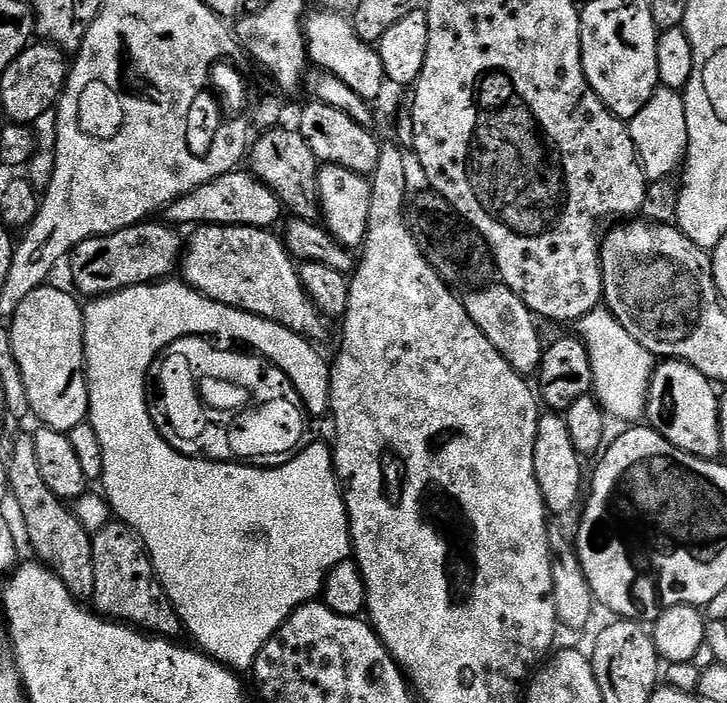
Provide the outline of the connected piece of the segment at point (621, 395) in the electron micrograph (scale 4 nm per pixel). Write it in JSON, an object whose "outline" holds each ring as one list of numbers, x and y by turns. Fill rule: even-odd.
{"outline":[[604,306,590,310,590,314,575,321,574,332,589,352,593,368,592,387,601,409,609,417,628,420,624,422,640,422,645,419,648,410,648,393,652,390,652,374,658,367,658,360,635,338,625,334,619,324,609,323,609,328,600,324,600,320,607,321,609,316]]}

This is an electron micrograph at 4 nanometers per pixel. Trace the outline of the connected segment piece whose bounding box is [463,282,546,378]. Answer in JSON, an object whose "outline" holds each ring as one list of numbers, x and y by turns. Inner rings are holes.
{"outline":[[493,282,483,288,469,291,463,297,464,308,470,314,472,321,490,338,490,342,504,355,506,362,515,372,528,378,539,373,540,361,545,352,545,345,540,345,540,328,537,317,532,315,532,311,510,290,503,282],[537,324,537,325,536,325]]}

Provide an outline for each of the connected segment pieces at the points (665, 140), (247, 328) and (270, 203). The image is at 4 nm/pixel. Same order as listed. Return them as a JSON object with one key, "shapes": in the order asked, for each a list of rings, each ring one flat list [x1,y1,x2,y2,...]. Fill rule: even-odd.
{"shapes":[[[657,88,650,102,646,102,646,106,642,106,642,110,638,110,638,114,628,124,628,132,632,135,636,152,640,156,640,165,649,181,666,179,675,168,677,171,683,165,684,154,688,150,683,95,674,88]],[[172,282,139,284,133,288,124,288,120,292,101,294,89,303,92,305,87,305,84,308,84,362,88,374,88,420,101,442,102,466,104,467,102,477,104,489,102,489,102,492,110,505,111,511,115,515,117,512,120,515,117,517,121,521,127,522,144,539,144,545,148,548,148,559,152,561,152,571,164,588,164,593,174,606,174,610,180,616,183,631,185,633,189,632,197,640,195,643,213,660,227,664,233,670,251,669,256,663,256,655,262,650,262,646,266,646,268,639,304,604,313,603,323,593,324,583,328,581,332,568,338,566,338,562,347,560,353,555,348,507,344,501,344,489,336,478,336,466,332,463,332,448,329,441,327,444,324,440,316,440,312,444,310,437,300,436,296,440,297,445,292,444,285,450,284,456,288,460,280,461,278,457,272,454,268,454,264,458,266,445,279,434,280,428,287,426,288,419,291,416,296,416,299,412,305,412,304,424,306,427,312,428,319,416,327,417,329,415,328,381,330,379,330,364,327,359,324,361,312,349,315,347,305,337,294,334,288,328,264,320,261,316,255,316,249,312,243,312,237,308,214,302,203,296,201,292,195,292,194,289,183,282,168,283],[194,330,196,332,212,330,212,332,222,332,222,336,232,336,232,342,226,342,226,344,222,342,214,350,202,350,202,358,190,358,190,360,194,360,192,378,194,378,194,394,196,394,198,406,222,406,222,408,228,408,228,412,244,414,244,420,254,420,254,424,248,432,250,434,248,438,250,440,261,440,261,442,250,442,250,446,244,446,242,449,225,446,200,446,197,451,185,451,184,448,168,446,160,438,160,434,154,430,154,426,148,418,148,412,146,412,146,404,144,404,142,374,148,366,152,366,152,356,162,344,166,344,168,340,176,338,182,332,194,332]],[[248,170,227,172,194,190,190,190,185,196,180,196,166,209,167,223,172,226,180,224,237,224,247,228,271,229,272,224,280,220,282,205,277,198,259,178]]]}

